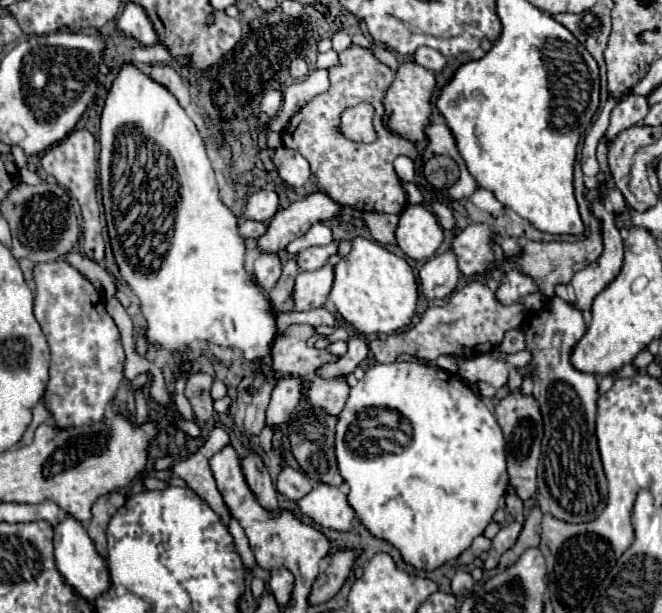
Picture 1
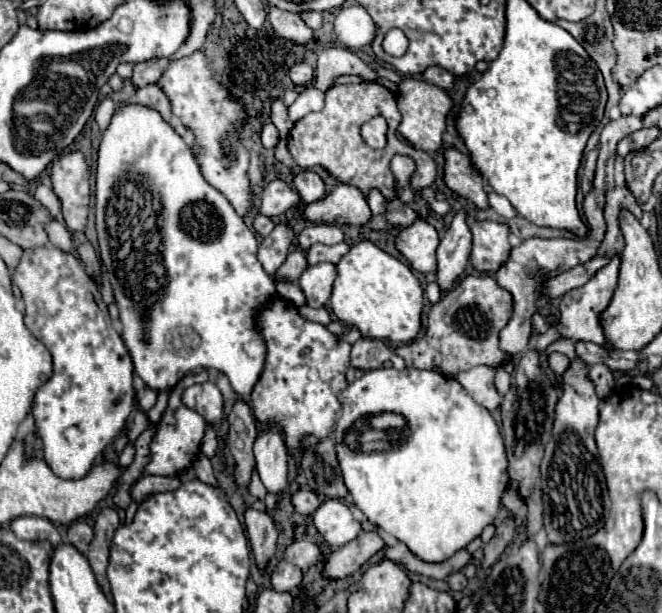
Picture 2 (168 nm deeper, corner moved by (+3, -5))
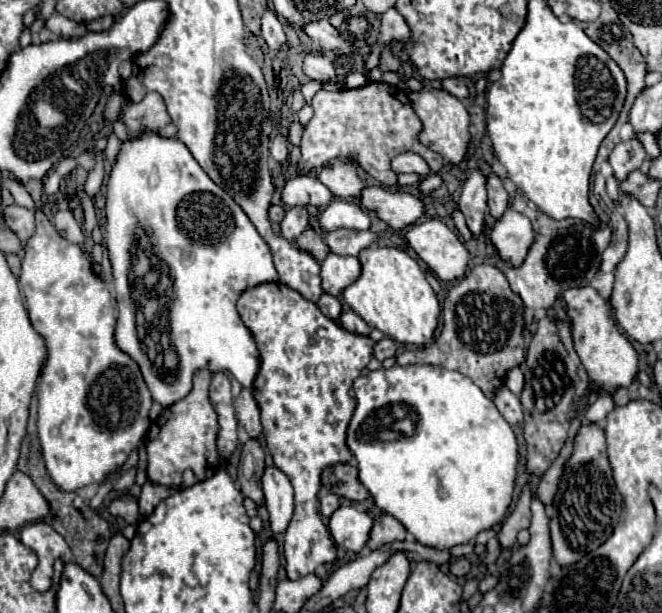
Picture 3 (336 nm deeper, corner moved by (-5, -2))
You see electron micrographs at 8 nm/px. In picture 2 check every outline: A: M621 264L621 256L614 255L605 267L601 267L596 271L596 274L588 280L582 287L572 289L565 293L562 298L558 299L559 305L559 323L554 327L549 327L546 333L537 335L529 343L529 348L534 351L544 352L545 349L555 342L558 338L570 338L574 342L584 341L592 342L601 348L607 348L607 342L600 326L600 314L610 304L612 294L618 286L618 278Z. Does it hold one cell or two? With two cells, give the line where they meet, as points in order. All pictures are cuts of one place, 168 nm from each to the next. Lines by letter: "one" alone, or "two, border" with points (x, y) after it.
A: one

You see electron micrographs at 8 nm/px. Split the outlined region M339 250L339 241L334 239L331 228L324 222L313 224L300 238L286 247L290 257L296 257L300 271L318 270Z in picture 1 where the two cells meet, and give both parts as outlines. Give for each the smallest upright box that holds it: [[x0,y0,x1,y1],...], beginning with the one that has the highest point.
[[286,222,334,257],[296,239,339,271]]

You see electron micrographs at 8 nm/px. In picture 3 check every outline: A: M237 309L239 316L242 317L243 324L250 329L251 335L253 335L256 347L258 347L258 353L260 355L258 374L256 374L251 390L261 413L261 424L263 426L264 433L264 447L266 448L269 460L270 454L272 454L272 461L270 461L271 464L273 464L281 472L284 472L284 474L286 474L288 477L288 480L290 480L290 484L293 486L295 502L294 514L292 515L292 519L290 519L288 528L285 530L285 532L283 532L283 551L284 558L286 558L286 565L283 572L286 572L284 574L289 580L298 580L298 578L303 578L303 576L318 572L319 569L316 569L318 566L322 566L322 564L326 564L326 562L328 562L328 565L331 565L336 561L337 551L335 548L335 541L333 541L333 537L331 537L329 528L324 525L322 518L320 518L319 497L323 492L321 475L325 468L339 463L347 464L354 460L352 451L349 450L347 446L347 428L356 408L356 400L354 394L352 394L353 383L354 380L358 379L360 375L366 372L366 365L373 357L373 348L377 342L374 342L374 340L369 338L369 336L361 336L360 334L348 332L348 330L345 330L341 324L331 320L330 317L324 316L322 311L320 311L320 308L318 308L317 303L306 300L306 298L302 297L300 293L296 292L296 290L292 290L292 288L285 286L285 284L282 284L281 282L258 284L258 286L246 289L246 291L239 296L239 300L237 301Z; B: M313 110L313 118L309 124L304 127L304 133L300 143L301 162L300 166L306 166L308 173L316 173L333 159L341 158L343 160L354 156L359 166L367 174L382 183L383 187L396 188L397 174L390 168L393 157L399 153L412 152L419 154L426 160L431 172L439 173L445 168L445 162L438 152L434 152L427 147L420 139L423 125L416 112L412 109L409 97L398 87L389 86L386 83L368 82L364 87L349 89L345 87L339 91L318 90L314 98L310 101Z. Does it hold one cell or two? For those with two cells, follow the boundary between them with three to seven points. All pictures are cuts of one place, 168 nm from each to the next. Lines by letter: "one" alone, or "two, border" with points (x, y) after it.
A: one
B: one

